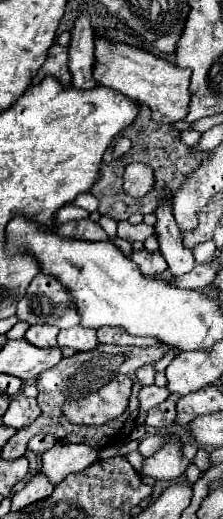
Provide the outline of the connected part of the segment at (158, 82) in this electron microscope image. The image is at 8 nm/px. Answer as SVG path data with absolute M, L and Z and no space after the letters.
M95 37L93 79L99 85L111 87L133 101L145 103L157 123L173 123L177 119L185 119L189 109L189 77L189 69L179 69L177 65L133 45L109 37Z

